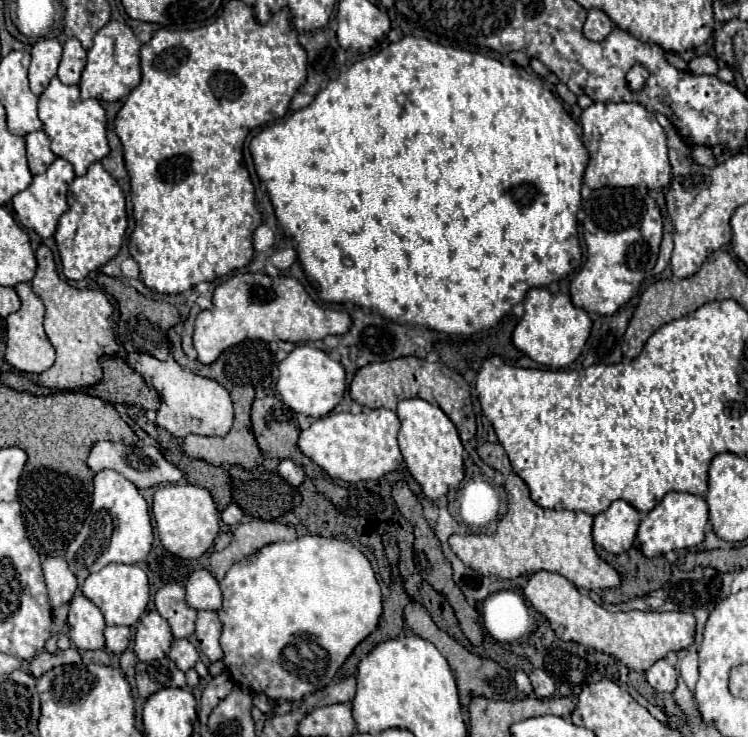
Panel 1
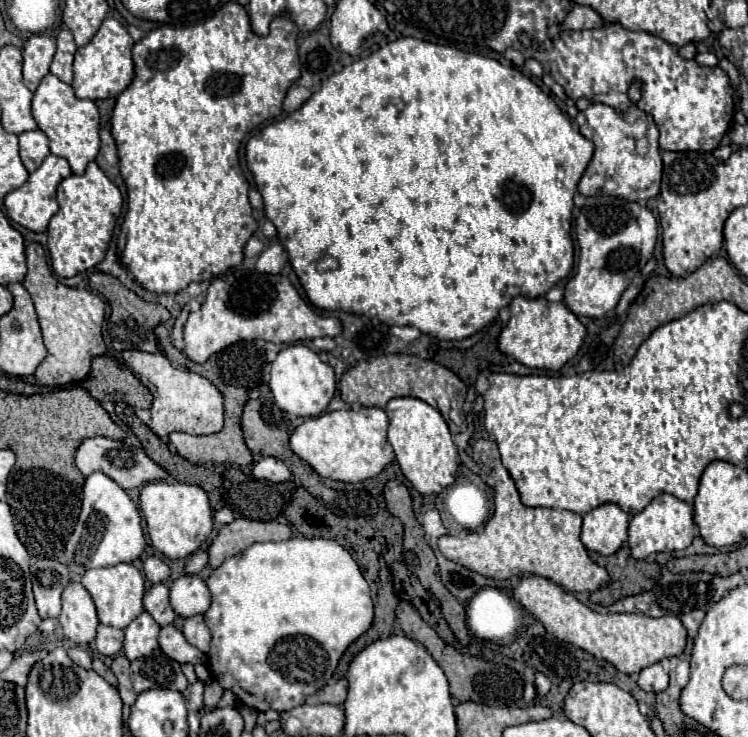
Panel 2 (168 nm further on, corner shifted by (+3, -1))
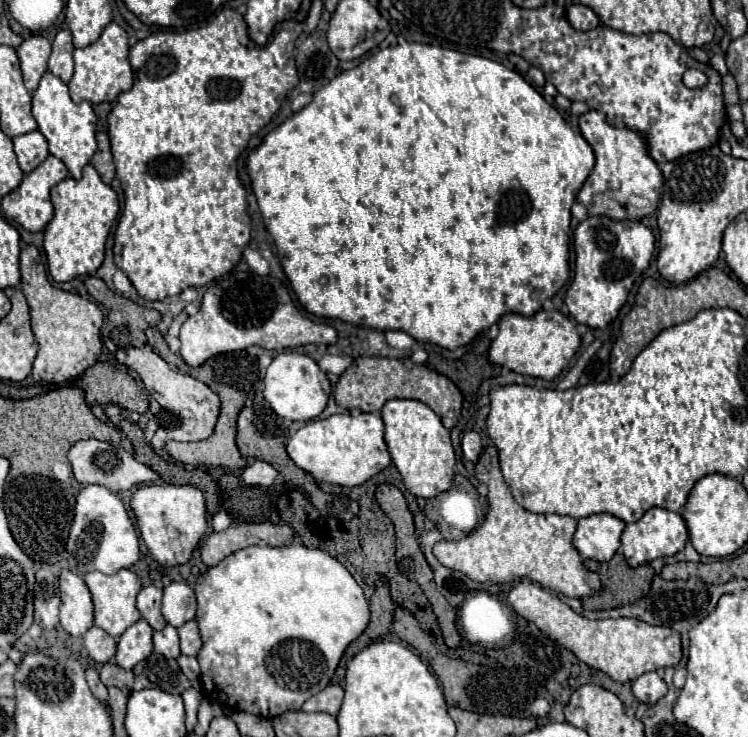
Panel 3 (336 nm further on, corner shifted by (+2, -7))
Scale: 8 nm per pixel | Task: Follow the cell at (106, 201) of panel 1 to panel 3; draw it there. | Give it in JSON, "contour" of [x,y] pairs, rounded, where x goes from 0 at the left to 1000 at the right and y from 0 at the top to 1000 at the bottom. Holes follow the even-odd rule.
{"contour":[[[116,224],[111,229],[108,246],[90,240],[68,254],[68,275],[74,281],[74,289],[60,308],[57,327],[68,376],[76,384],[87,384],[106,373],[127,373],[138,357],[140,324],[159,292],[156,262],[135,246],[127,227]]]}

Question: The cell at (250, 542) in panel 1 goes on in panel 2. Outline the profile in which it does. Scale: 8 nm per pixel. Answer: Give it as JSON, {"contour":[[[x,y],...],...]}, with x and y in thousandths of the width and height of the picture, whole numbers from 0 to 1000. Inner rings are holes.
{"contour":[[[313,704],[299,712],[281,739],[281,769],[291,772],[297,761],[329,748],[337,737],[345,734],[382,734],[390,729],[390,718],[372,707],[337,707],[337,704]]]}

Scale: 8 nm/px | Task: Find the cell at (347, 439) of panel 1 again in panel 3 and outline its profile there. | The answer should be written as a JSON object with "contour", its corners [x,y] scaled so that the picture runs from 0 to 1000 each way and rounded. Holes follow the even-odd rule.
{"contour":[[[475,555],[467,556],[456,562],[447,562],[437,569],[424,569],[416,571],[410,577],[405,577],[384,601],[384,615],[392,623],[392,628],[402,636],[408,636],[410,642],[418,645],[418,650],[424,655],[445,655],[445,658],[464,658],[464,661],[475,661],[475,658],[485,658],[491,650],[496,650],[499,645],[504,645],[509,636],[515,636],[523,628],[515,596],[512,596],[515,579],[512,579],[512,569],[507,563],[499,560],[480,560],[475,563]]]}

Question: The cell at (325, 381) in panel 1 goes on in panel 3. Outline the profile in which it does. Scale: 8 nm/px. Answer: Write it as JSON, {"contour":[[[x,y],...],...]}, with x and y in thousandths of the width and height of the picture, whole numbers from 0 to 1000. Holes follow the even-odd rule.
{"contour":[[[394,476],[373,479],[357,498],[352,517],[354,517],[354,528],[352,528],[354,544],[378,569],[416,571],[434,555],[440,541],[440,533],[434,531],[430,520],[440,517],[439,512],[426,501],[425,493],[405,479],[394,479]]]}

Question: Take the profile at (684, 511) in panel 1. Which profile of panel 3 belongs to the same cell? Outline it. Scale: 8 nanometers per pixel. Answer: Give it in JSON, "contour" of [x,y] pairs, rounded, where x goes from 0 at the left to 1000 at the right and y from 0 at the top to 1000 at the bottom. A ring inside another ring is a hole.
{"contour":[[[873,688],[854,707],[841,710],[836,715],[836,720],[830,726],[830,748],[836,753],[836,761],[844,769],[854,769],[878,756],[897,756],[897,753],[908,750],[916,742],[918,729],[921,729],[918,715],[908,696],[900,696],[900,693],[892,693],[884,688]]]}

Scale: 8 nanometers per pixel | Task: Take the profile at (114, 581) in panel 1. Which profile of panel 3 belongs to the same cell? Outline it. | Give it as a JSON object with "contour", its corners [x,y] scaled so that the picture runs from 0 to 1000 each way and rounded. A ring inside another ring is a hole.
{"contour":[[[162,772],[154,780],[140,780],[132,775],[122,775],[114,780],[114,791],[124,807],[124,821],[127,821],[127,848],[140,853],[148,864],[159,864],[172,848],[189,840],[183,824],[180,824],[180,810],[189,802],[189,788],[175,772]]]}

